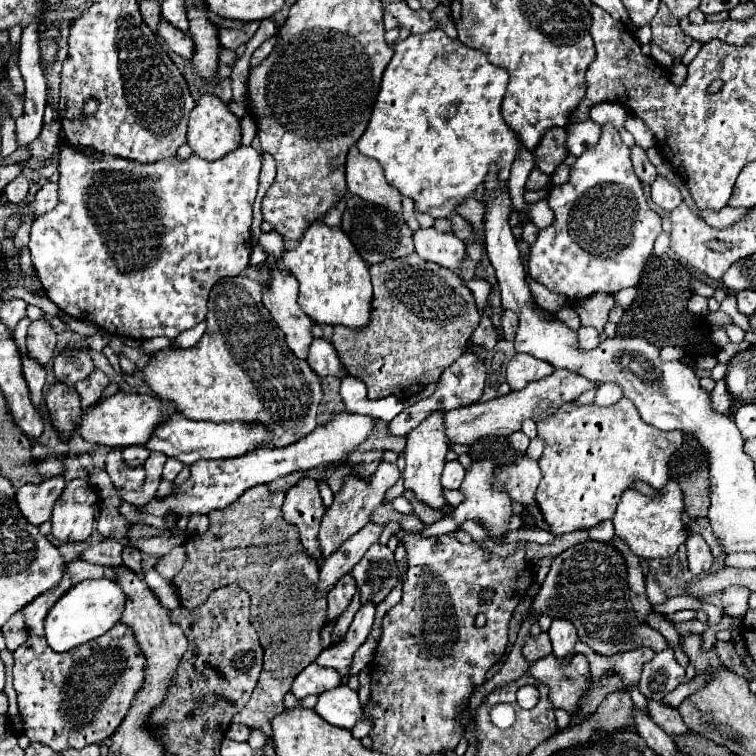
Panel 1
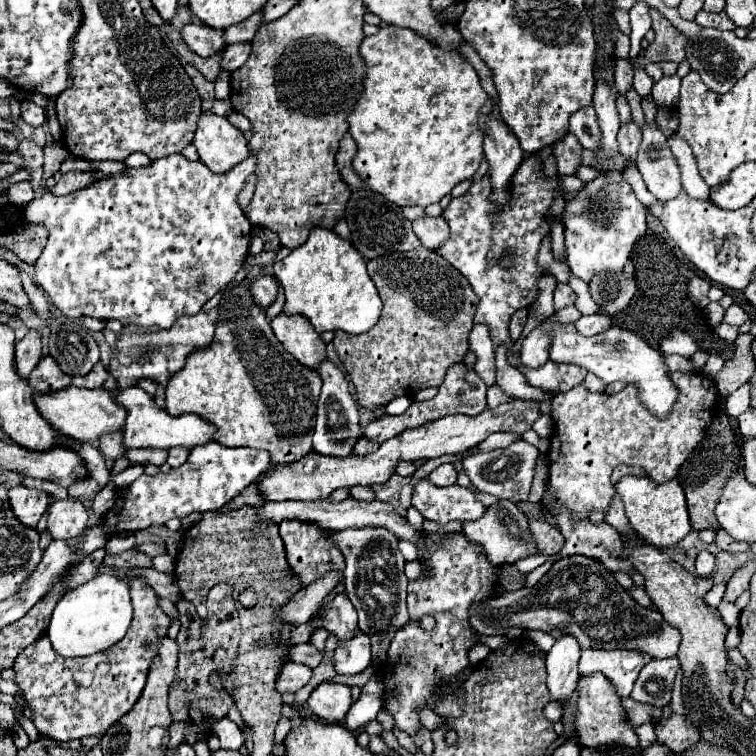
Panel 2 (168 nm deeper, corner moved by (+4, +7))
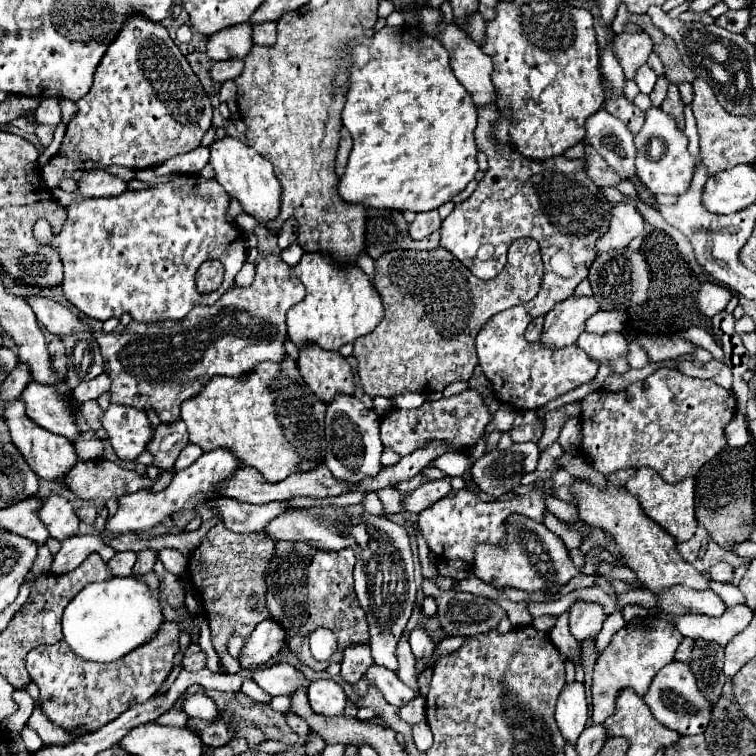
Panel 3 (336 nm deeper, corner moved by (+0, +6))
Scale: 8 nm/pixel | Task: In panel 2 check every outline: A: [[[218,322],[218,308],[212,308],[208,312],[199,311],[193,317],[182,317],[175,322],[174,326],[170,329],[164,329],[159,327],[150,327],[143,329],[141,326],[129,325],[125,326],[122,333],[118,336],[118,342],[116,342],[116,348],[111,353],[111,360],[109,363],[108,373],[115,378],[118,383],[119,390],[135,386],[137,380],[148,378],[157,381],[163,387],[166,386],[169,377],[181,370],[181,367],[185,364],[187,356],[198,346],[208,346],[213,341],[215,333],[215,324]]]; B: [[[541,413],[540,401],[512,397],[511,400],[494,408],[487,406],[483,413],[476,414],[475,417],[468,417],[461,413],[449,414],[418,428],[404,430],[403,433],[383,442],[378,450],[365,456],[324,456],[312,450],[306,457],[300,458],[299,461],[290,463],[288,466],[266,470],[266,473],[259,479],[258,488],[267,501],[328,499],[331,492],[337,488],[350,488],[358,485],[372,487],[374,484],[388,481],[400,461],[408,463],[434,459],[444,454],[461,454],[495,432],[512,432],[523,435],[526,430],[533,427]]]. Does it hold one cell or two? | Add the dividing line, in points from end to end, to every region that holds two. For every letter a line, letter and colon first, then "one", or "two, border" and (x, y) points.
A: one
B: one

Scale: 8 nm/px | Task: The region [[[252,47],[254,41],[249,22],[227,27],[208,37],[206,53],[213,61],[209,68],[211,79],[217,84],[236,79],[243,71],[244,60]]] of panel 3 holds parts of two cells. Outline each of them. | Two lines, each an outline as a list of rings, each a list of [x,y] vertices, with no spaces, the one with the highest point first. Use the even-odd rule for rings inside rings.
[[[245,22],[239,26],[222,29],[218,34],[208,37],[206,53],[213,62],[245,60],[247,55],[250,55],[252,47],[254,47],[252,26]]]
[[[230,59],[228,61],[213,62],[209,68],[211,79],[217,84],[223,84],[236,79],[243,71],[244,60]]]

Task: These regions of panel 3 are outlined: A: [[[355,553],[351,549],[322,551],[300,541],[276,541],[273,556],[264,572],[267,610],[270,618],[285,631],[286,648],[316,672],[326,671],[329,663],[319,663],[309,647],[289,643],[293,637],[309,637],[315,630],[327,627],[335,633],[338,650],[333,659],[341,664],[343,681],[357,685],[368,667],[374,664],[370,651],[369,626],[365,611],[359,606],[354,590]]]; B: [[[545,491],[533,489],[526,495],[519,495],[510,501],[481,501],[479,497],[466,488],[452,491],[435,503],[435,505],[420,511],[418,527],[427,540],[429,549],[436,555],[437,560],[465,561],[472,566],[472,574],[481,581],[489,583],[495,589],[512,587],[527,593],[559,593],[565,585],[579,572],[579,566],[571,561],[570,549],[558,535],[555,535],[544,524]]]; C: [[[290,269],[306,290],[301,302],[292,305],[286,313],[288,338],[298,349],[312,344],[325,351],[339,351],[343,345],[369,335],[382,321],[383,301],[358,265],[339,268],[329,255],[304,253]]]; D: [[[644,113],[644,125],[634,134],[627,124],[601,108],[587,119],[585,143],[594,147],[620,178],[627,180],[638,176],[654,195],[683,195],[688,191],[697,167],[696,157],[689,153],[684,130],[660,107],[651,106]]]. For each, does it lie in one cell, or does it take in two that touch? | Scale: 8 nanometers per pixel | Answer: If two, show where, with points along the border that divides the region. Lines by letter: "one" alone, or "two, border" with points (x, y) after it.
A: two, border (369, 646), (366, 643), (349, 644), (343, 650), (340, 663)
B: two, border (542, 524), (523, 514), (513, 513), (505, 521), (505, 544), (478, 545), (470, 564)
C: one
D: two, border (634, 134), (634, 167), (636, 175)

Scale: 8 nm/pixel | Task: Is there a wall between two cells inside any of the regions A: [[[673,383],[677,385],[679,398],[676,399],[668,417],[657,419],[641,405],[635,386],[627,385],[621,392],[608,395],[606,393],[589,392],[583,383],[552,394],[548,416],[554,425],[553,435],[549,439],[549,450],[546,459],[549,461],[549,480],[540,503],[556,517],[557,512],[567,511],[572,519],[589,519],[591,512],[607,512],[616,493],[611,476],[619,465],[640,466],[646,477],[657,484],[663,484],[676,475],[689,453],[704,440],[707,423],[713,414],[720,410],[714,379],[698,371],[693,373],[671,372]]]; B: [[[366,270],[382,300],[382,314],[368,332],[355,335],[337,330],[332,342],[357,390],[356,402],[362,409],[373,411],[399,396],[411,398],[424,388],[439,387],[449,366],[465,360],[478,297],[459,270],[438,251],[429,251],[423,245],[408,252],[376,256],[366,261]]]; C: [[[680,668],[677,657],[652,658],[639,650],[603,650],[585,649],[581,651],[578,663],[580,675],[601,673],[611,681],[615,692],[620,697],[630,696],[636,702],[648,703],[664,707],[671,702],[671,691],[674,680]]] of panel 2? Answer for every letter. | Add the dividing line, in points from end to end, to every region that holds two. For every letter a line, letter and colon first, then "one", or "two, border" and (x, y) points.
A: one
B: one
C: two, border (652, 659), (638, 672), (630, 690), (630, 695)

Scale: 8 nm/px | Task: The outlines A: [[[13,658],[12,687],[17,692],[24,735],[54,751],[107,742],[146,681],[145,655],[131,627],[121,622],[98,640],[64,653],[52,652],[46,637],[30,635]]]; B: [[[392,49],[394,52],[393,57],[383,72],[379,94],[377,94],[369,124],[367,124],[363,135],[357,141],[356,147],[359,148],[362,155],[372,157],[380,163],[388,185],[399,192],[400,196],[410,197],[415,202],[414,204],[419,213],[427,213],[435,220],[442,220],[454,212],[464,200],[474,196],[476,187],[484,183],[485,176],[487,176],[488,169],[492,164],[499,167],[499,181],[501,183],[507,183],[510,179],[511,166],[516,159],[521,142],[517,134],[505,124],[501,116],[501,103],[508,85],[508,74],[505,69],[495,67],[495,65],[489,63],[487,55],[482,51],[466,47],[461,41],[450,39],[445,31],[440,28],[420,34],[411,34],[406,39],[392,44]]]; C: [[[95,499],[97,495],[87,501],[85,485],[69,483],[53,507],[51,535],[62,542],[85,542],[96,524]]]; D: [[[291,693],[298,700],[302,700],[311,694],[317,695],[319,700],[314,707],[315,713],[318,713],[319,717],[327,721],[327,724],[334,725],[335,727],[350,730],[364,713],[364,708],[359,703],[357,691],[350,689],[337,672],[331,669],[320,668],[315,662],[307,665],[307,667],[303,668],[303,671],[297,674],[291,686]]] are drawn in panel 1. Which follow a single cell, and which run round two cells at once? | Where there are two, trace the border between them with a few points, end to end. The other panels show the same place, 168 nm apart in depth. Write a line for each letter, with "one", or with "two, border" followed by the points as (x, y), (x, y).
A: one
B: one
C: one
D: two, border (343, 681), (332, 688), (324, 690), (318, 696)

